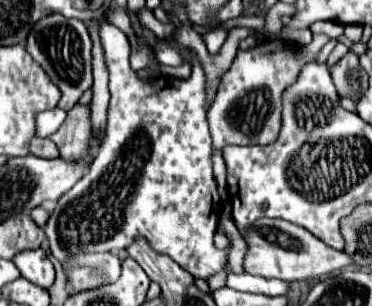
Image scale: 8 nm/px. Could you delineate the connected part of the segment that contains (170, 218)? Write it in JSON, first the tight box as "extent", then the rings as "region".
{"extent":[45,22,225,278],"region":[[[103,22],[99,30],[105,60],[109,68],[109,124],[107,136],[99,146],[97,158],[91,162],[89,172],[59,200],[45,226],[49,234],[49,248],[53,256],[65,264],[71,256],[91,252],[111,252],[127,248],[135,236],[145,236],[149,244],[171,256],[195,278],[209,278],[217,274],[225,264],[225,252],[213,246],[221,211],[221,199],[213,178],[211,162],[211,134],[207,122],[207,96],[205,96],[205,72],[197,54],[191,49],[193,74],[189,80],[157,78],[143,80],[129,66],[129,40],[113,24]]]}

